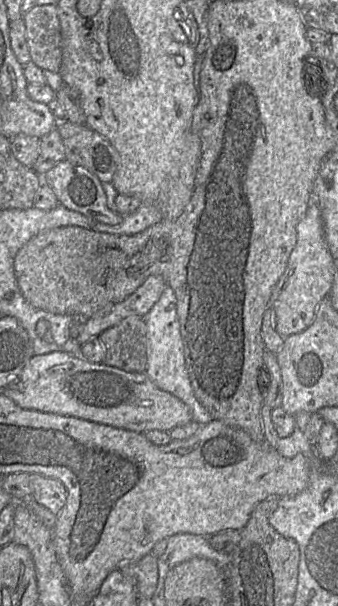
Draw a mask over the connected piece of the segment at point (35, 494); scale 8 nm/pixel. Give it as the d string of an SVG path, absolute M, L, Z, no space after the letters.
M30 474L31 498L49 509L56 516L61 512L67 500L67 489L57 479L40 474Z

